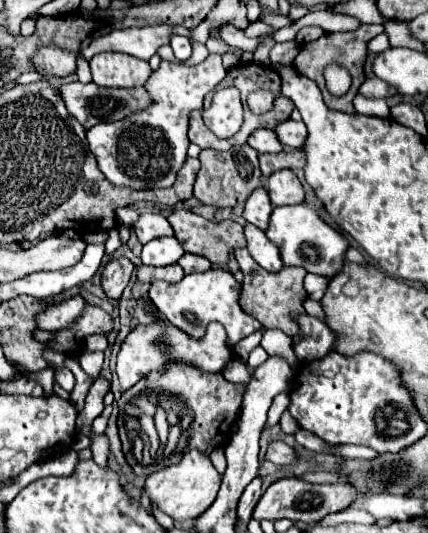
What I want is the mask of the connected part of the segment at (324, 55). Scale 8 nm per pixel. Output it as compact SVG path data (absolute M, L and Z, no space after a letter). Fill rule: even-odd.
M361 25L359 29L355 29L355 31L351 31L351 33L327 33L327 35L319 37L317 41L311 41L311 43L301 45L301 51L299 51L297 59L293 61L293 65L295 65L295 69L297 69L301 75L305 75L305 77L309 77L309 79L313 79L313 81L317 83L317 87L319 87L321 93L323 93L323 99L325 99L325 105L327 105L327 107L353 115L353 113L355 113L353 97L357 95L359 87L361 87L363 81L365 81L363 63L365 63L365 57L367 57L367 43L369 43L375 35L379 35L379 33L383 33L383 25ZM329 63L343 65L343 67L351 73L351 77L353 77L353 85L351 85L351 89L349 89L343 97L333 97L333 95L327 91L327 87L325 87L323 69L325 69L325 65L329 65Z

